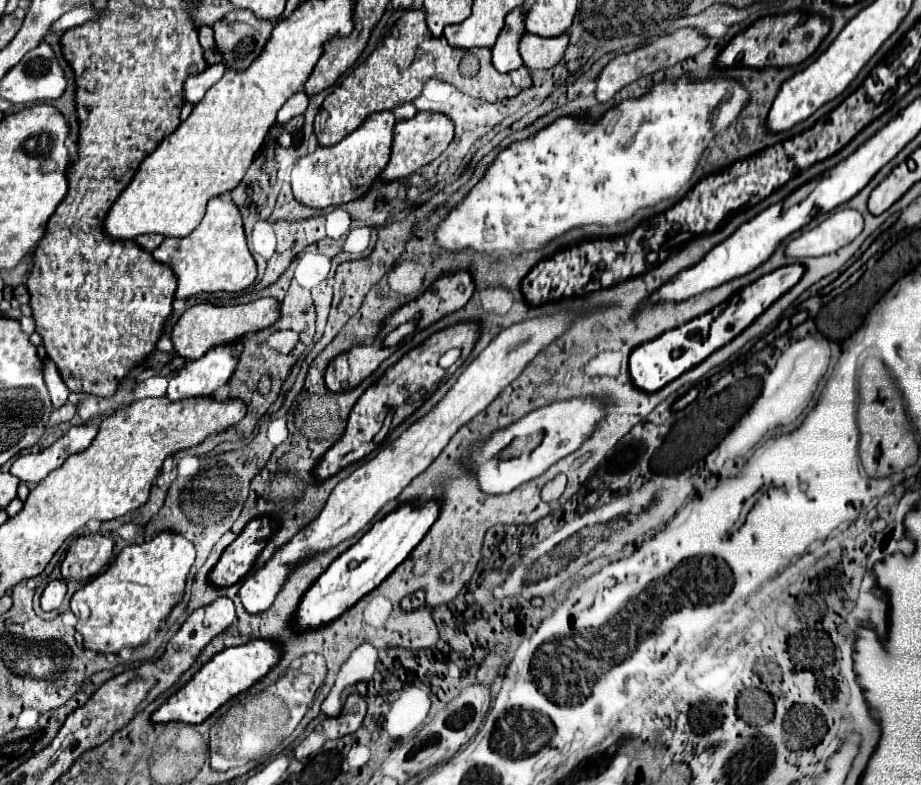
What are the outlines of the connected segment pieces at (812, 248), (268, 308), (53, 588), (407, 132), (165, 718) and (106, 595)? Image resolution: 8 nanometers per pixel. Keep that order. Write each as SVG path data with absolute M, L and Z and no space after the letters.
M854 209L836 211L812 231L802 233L786 247L790 257L820 257L838 251L854 241L862 231L862 215Z
M266 297L266 299L256 299L244 305L214 305L214 307L190 307L174 325L172 331L172 345L178 357L186 359L186 361L196 361L198 357L202 357L206 351L210 351L216 345L226 345L232 341L242 339L244 335L268 329L270 325L274 325L280 319L280 309L278 309L280 301L276 301L274 297Z
M50 581L40 597L40 605L44 611L54 611L62 605L66 595L66 583L64 581Z
M420 111L414 119L398 121L396 129L394 129L394 143L392 143L390 163L386 165L386 171L382 171L382 175L378 175L378 181L390 183L390 181L406 179L408 175L418 171L420 167L434 161L450 145L452 137L454 137L454 123L450 119L446 119L444 115L440 115L440 113Z
M254 639L246 645L228 647L216 653L206 665L202 665L198 673L192 675L192 679L184 687L180 687L174 695L170 695L168 701L152 713L152 723L182 721L182 723L194 725L194 723L206 721L228 699L246 691L258 679L262 679L278 663L278 659L280 659L278 647L272 641L264 641L264 639Z
M162 531L140 545L124 547L104 573L80 587L70 599L76 617L80 617L80 601L90 607L90 617L76 623L76 631L84 635L84 647L98 653L118 653L122 647L134 649L146 643L182 599L194 555L194 545L174 531Z

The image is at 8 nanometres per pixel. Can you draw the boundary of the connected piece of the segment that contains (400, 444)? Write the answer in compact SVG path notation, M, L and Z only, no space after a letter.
M568 311L556 313L552 317L542 317L542 319L530 319L518 325L512 325L504 329L458 377L458 381L452 385L452 389L434 405L426 415L416 419L398 439L386 443L376 457L364 461L354 473L350 473L346 479L342 479L330 493L324 509L320 515L310 521L302 531L298 531L288 543L276 549L276 553L252 575L246 577L246 581L240 587L240 601L244 609L250 615L266 611L278 591L284 587L286 579L290 573L316 553L324 553L334 549L336 545L356 537L368 523L370 519L382 509L386 501L396 499L402 489L416 477L420 475L438 455L440 451L448 445L452 435L466 425L478 411L488 407L488 403L506 387L510 385L526 367L528 361L532 361L538 351L548 347L552 341L556 341L572 323L572 315Z

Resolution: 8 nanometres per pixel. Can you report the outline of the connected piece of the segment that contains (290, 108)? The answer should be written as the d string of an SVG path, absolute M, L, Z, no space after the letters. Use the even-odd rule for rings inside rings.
M298 91L296 95L292 95L288 99L288 103L282 107L282 111L278 111L278 117L276 117L276 123L278 125L286 125L292 117L296 115L302 115L308 107L308 97L304 95L304 91Z

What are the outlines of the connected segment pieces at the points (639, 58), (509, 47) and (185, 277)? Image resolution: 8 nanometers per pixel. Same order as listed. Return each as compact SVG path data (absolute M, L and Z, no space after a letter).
M684 27L684 29L678 29L674 31L672 35L666 35L666 37L660 37L656 41L652 41L650 45L644 45L636 51L630 51L630 53L622 53L618 55L616 59L612 59L604 69L602 73L598 75L598 89L596 89L596 97L600 103L604 101L610 101L624 85L640 79L642 75L650 75L658 69L666 69L666 67L672 67L696 53L700 53L704 47L706 47L708 39L698 31L698 29L692 29L692 27Z
M514 9L506 17L506 25L492 47L492 65L498 73L508 73L522 67L522 57L518 55L520 35L524 35L524 13L522 9Z
M228 195L210 199L202 223L190 235L186 235L186 239L164 239L160 247L152 251L152 255L156 261L172 267L178 279L178 289L174 295L176 299L188 299L196 293L242 291L256 279L256 263L246 245L242 217Z

